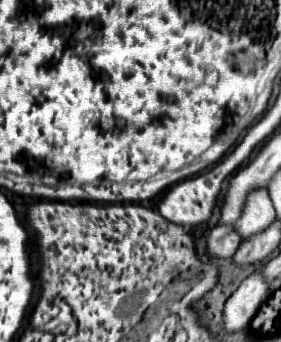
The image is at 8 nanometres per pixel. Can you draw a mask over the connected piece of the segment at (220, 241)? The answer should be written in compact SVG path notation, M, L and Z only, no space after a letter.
M227 224L215 226L207 238L207 250L211 256L217 258L231 258L239 248L239 244L241 238L239 234L235 234L235 226L227 226Z

